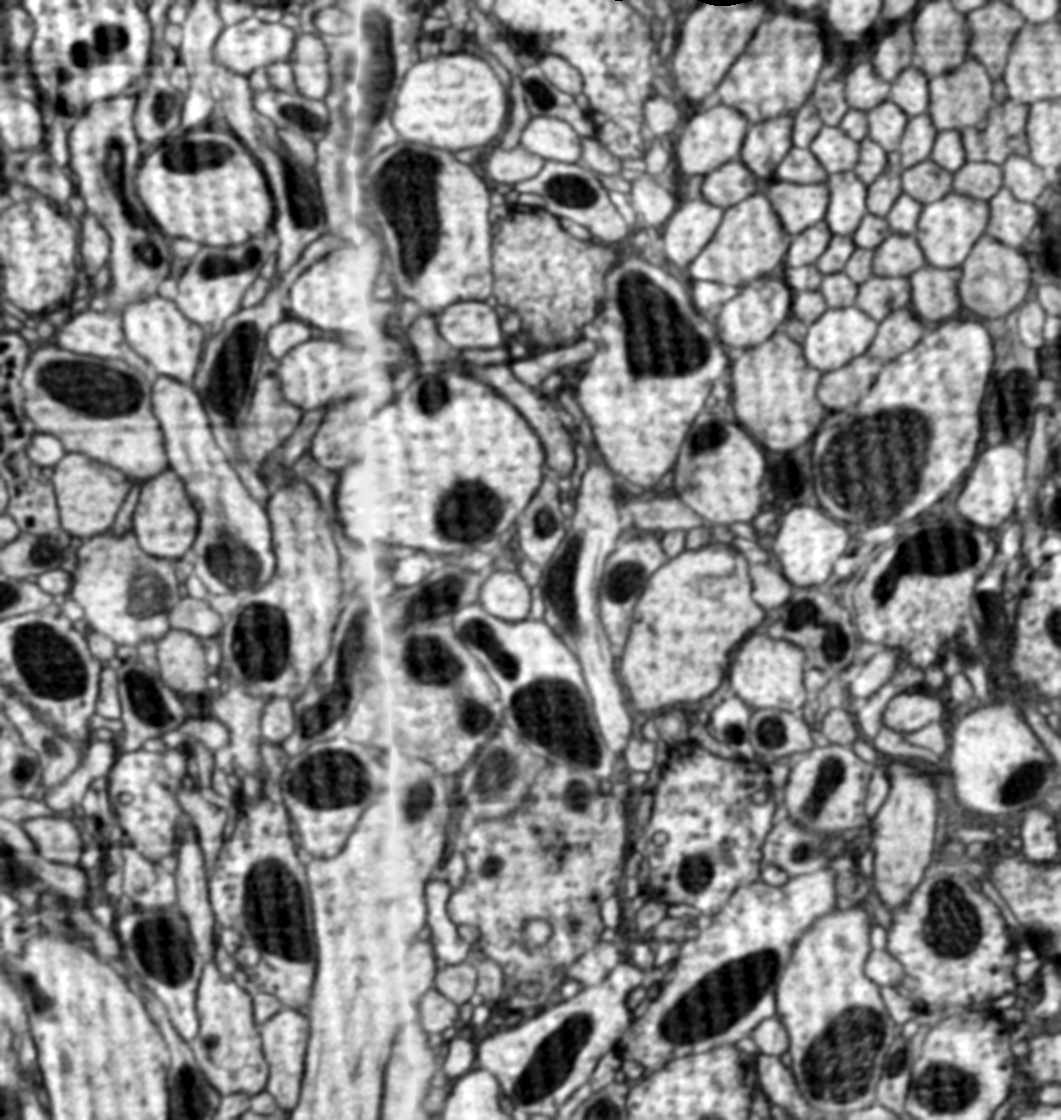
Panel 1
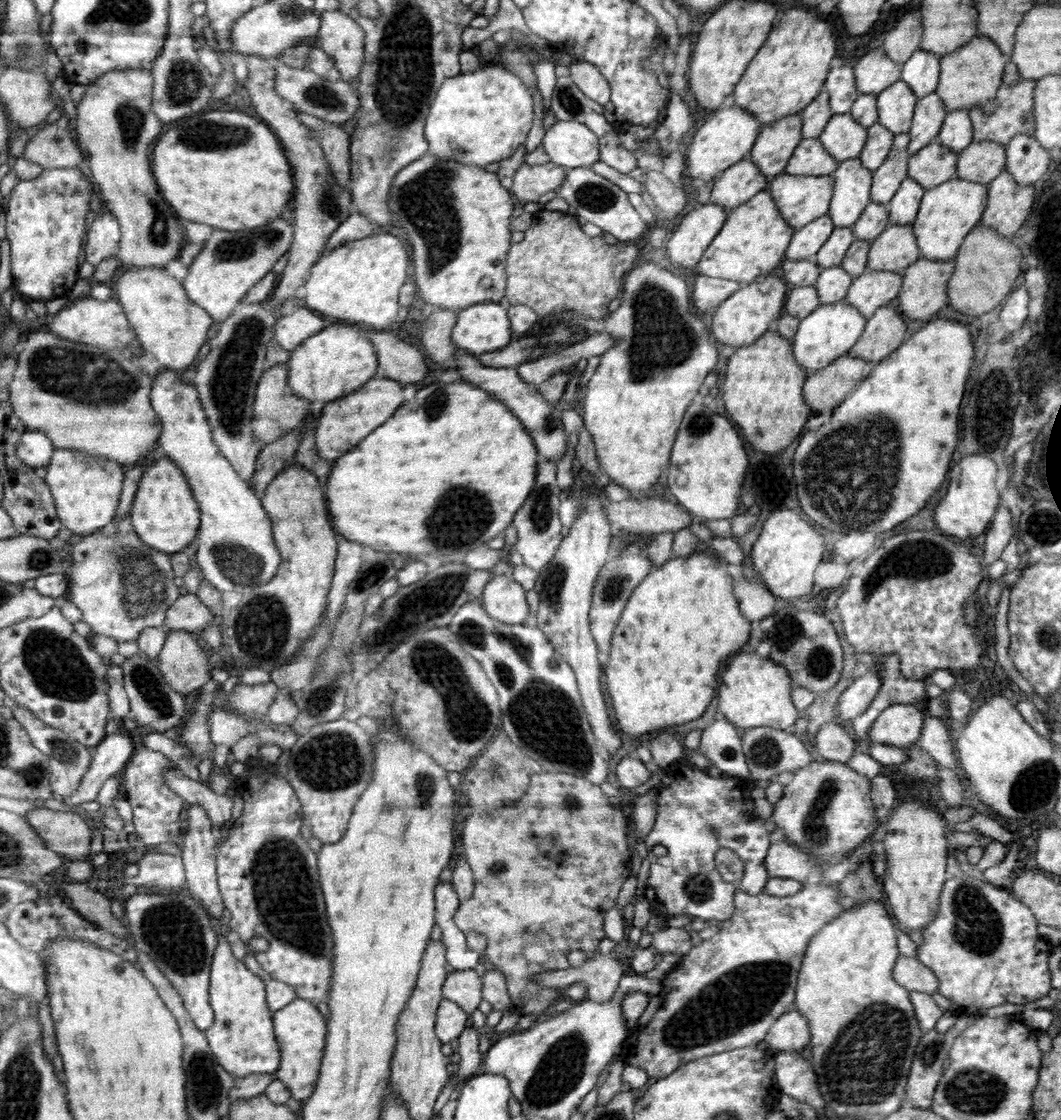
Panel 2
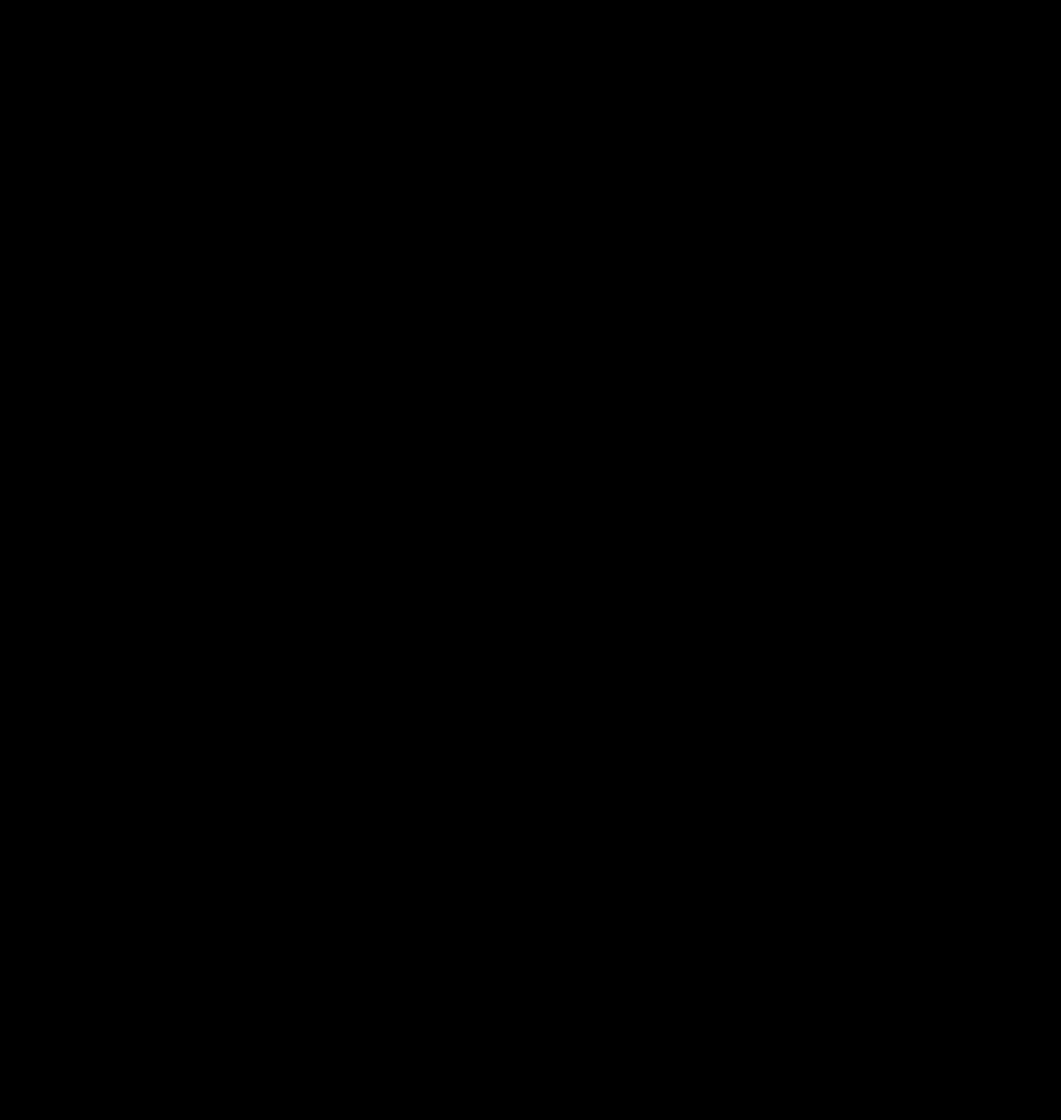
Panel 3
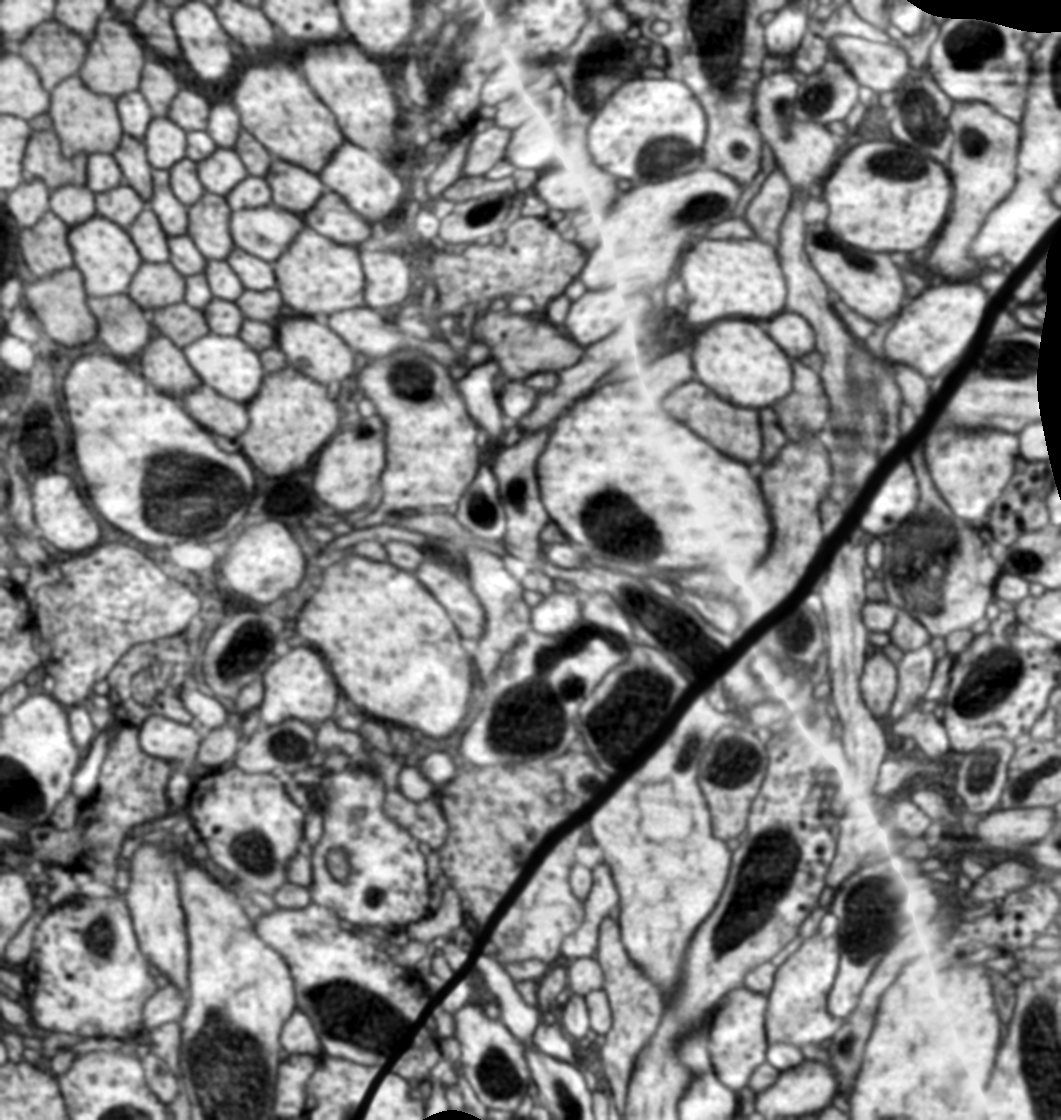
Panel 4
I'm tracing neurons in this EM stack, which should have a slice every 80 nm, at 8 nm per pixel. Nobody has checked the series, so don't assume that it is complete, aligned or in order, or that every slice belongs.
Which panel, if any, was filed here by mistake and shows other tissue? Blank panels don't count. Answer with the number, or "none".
none

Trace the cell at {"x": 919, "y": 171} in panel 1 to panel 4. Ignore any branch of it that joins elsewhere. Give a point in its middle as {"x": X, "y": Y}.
{"x": 120, "y": 205}

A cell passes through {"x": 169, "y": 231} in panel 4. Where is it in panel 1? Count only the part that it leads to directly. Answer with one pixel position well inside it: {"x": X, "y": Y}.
{"x": 881, "y": 196}

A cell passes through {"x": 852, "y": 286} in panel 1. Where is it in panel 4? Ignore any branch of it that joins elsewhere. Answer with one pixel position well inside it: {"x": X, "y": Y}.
{"x": 224, "y": 318}

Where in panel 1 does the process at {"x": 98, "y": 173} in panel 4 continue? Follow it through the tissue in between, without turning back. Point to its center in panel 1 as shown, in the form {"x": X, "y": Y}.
{"x": 949, "y": 152}

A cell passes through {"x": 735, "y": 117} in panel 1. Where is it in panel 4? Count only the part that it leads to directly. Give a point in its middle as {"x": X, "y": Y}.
{"x": 369, "y": 187}

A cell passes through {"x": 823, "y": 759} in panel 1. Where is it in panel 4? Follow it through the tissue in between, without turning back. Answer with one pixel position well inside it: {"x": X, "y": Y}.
{"x": 250, "y": 827}

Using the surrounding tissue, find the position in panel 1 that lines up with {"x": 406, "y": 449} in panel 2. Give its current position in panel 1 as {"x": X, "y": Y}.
{"x": 405, "y": 440}

